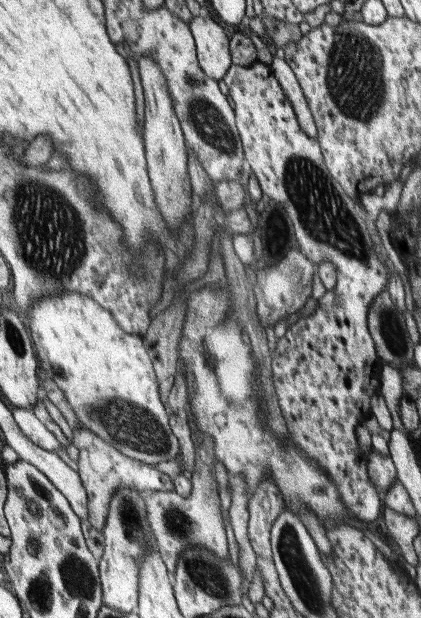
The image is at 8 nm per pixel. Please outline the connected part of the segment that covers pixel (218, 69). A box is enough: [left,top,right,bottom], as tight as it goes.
[187,16,233,80]

